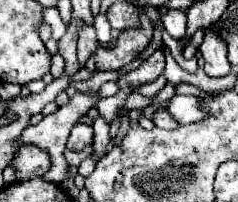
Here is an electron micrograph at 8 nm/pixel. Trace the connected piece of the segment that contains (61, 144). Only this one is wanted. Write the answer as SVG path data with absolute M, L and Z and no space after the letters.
M78 91L66 105L58 107L54 113L46 115L38 125L30 125L30 127L22 133L22 139L20 139L22 143L34 143L34 145L38 145L40 149L44 149L44 151L50 155L52 167L50 167L50 171L46 173L46 181L56 183L56 185L60 185L60 183L64 181L64 175L66 175L66 171L68 171L68 163L66 163L66 159L64 159L66 139L68 139L72 127L74 127L82 117L86 117L86 113L96 107L96 103L98 103L98 91L94 91L94 93L80 93L80 91Z

